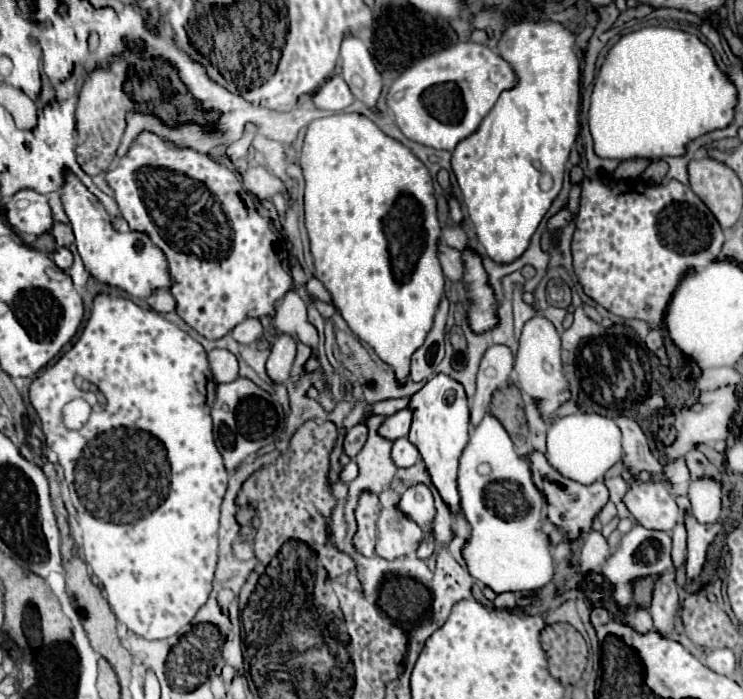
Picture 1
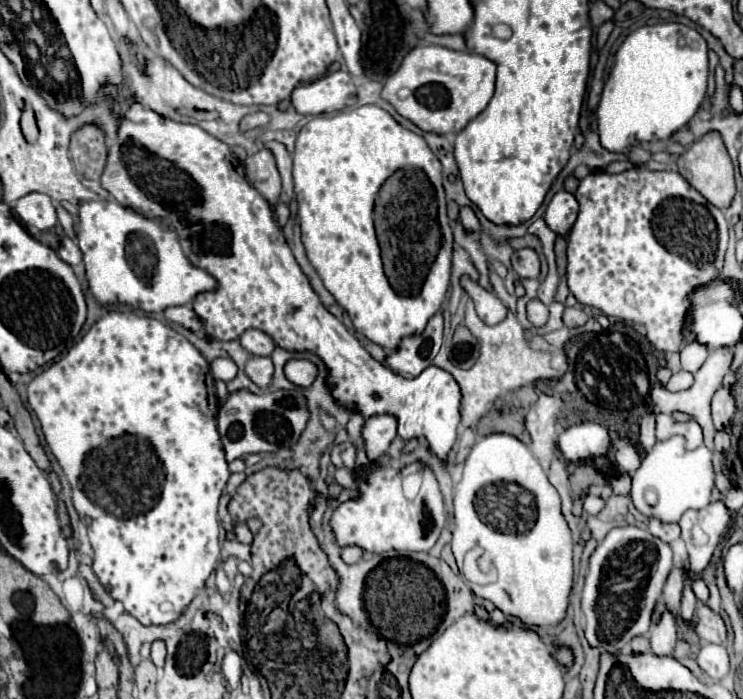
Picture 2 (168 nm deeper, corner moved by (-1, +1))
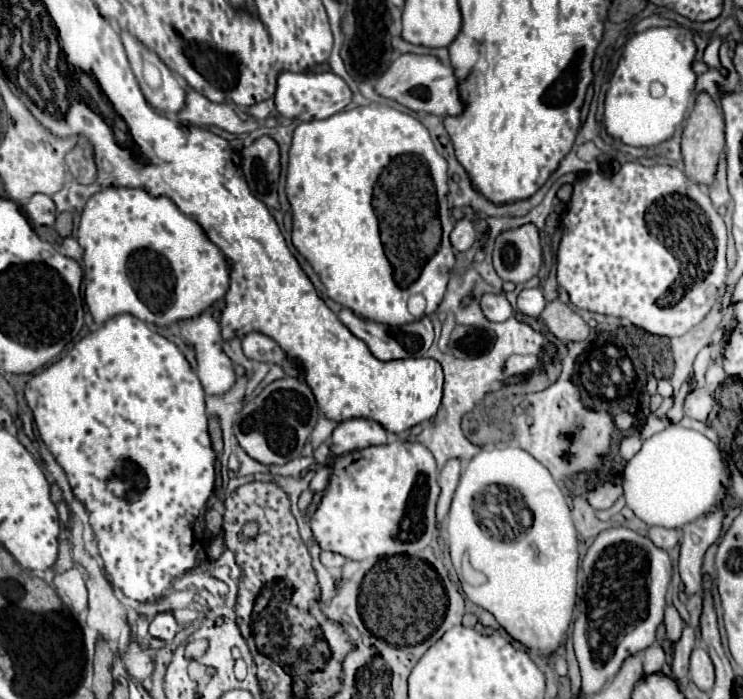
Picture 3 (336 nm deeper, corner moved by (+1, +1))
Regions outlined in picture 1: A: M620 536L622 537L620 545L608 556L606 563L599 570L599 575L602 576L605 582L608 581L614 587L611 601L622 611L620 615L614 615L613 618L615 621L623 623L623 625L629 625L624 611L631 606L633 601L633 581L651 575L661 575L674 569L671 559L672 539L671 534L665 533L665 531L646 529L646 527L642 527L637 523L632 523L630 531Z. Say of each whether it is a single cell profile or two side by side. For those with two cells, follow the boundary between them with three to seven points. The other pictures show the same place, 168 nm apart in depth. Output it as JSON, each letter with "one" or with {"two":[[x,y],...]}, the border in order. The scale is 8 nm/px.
{"A":"one"}

